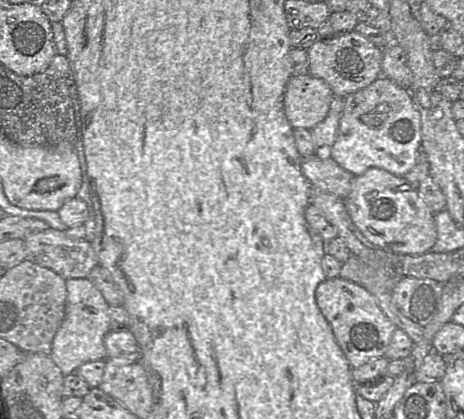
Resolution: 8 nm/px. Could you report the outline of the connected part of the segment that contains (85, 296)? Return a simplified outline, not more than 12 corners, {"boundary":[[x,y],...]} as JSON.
{"boundary":[[67,279],[51,359],[63,375],[107,359],[109,305]]}

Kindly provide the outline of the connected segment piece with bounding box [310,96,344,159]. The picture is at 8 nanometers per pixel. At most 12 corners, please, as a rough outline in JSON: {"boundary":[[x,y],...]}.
{"boundary":[[334,96],[327,116],[310,129],[315,155],[331,158],[344,99]]}

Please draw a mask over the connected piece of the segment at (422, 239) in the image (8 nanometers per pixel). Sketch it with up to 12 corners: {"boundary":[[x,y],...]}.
{"boundary":[[377,167],[344,204],[374,246],[430,252],[434,212],[416,186]]}

